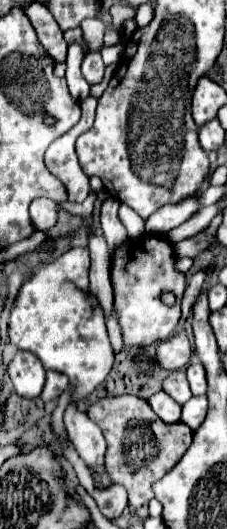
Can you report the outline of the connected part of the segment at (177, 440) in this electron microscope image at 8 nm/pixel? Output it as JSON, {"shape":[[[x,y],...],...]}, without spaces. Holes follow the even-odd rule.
{"shape":[[[138,395],[104,397],[88,409],[88,417],[102,429],[106,437],[106,469],[110,479],[128,491],[128,505],[136,509],[154,497],[152,485],[180,461],[192,441],[192,429],[188,425],[182,421],[172,425],[160,421],[150,403]],[[138,451],[146,451],[144,457],[138,455]]]}

